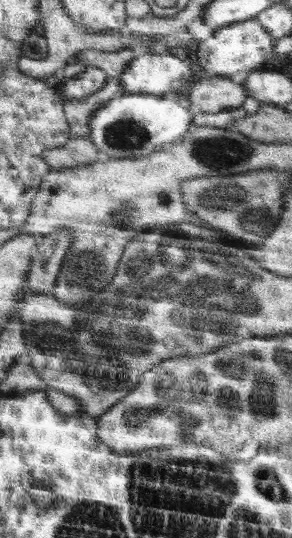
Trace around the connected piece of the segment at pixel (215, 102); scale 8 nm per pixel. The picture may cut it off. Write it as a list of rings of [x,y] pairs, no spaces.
[[[228,78],[198,79],[189,90],[181,94],[194,111],[200,113],[217,113],[242,107],[244,100],[250,96],[246,85],[237,84]]]

